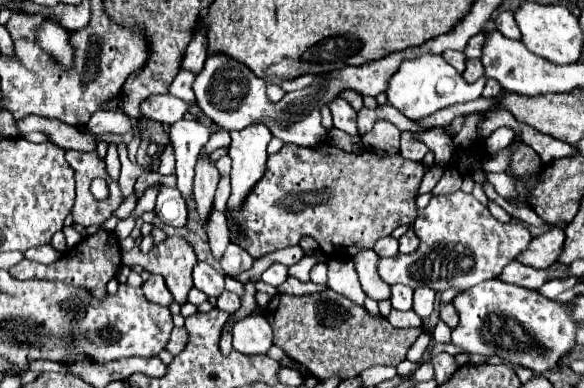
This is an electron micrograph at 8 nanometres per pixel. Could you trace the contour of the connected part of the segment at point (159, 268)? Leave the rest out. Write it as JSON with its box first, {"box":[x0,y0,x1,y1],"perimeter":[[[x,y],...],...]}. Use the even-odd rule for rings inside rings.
{"box":[122,238,198,304],"perimeter":[[[166,238],[156,244],[148,254],[142,254],[136,246],[126,252],[122,250],[122,265],[140,264],[148,272],[162,274],[166,286],[178,304],[188,300],[188,292],[192,284],[192,268],[198,262],[192,246],[182,238]]]}

